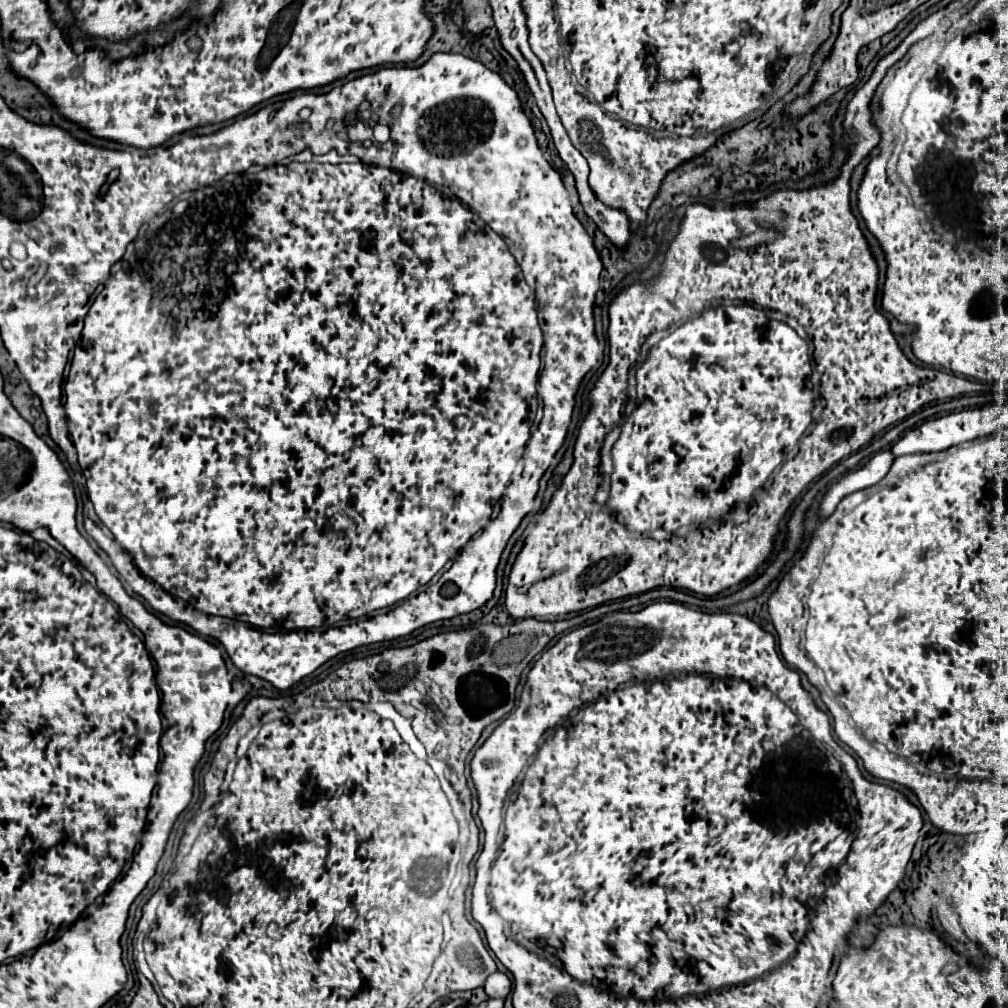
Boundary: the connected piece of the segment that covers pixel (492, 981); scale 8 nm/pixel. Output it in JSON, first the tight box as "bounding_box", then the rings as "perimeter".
{"bounding_box":[484,971,512,997],"perimeter":[[[496,971],[496,973],[492,973],[492,975],[486,979],[484,989],[486,989],[486,995],[488,995],[488,997],[506,997],[506,995],[510,993],[510,989],[512,989],[512,983],[510,983],[508,975]]]}

